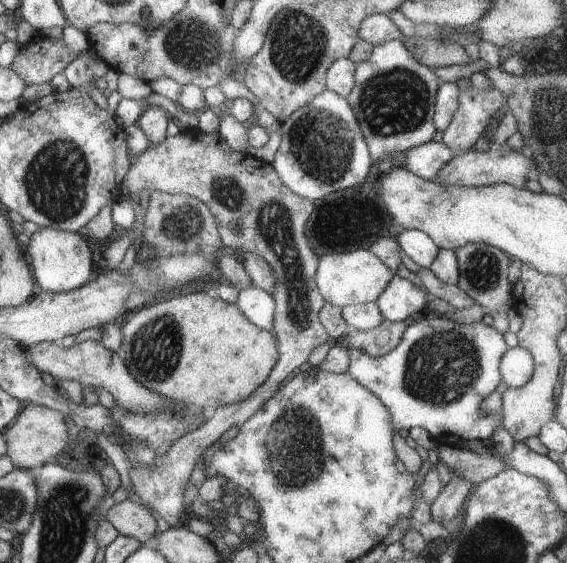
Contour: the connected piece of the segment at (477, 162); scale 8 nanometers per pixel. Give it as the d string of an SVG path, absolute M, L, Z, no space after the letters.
M493 143L488 151L478 152L469 150L460 152L454 157L440 173L431 181L438 181L440 185L454 185L467 187L481 187L496 184L508 184L524 187L528 181L528 172L532 169L532 161L526 159L522 153L512 151L507 144L496 145Z

